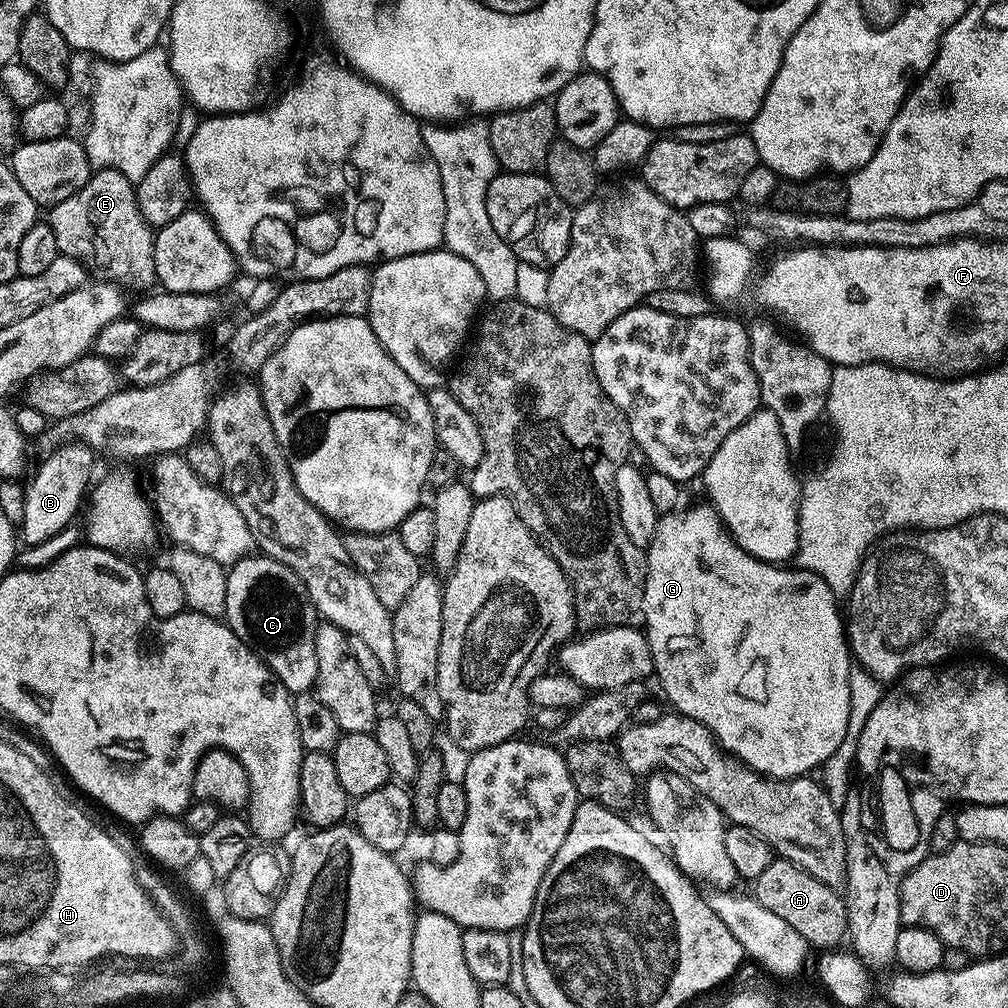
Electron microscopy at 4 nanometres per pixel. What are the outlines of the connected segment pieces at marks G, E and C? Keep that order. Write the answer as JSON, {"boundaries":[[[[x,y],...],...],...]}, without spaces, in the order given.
{"boundaries":[[[[704,502],[694,505],[693,508],[686,508],[661,515],[657,519],[656,533],[646,549],[648,577],[644,583],[642,631],[647,636],[652,651],[652,666],[659,687],[668,695],[669,702],[673,704],[671,707],[677,713],[696,719],[702,726],[708,727],[718,739],[720,747],[742,763],[749,764],[755,772],[775,776],[777,780],[786,780],[811,773],[811,768],[819,769],[827,765],[830,761],[828,759],[836,751],[841,751],[840,743],[848,736],[848,723],[852,720],[854,708],[854,701],[850,698],[850,676],[854,660],[850,655],[846,624],[844,628],[843,622],[840,621],[840,608],[836,605],[839,604],[837,596],[830,590],[830,586],[826,586],[826,582],[822,582],[822,578],[818,578],[813,572],[791,572],[788,566],[777,566],[767,564],[765,560],[756,560],[749,552],[739,548],[711,503]]],[[[101,168],[93,171],[86,186],[70,198],[51,205],[46,223],[54,230],[54,242],[58,242],[61,256],[69,256],[83,264],[97,281],[111,282],[129,293],[144,294],[157,287],[154,270],[154,232],[142,218],[140,207],[136,201],[136,190],[128,181],[126,174],[113,168]]],[[[263,554],[245,556],[244,559],[231,565],[227,569],[227,574],[226,610],[223,619],[228,627],[232,628],[238,639],[248,645],[268,665],[268,669],[279,678],[282,686],[286,686],[289,692],[295,694],[309,691],[315,685],[318,674],[318,654],[314,650],[318,613],[298,574],[294,574],[294,570],[290,570],[273,556]]]]}

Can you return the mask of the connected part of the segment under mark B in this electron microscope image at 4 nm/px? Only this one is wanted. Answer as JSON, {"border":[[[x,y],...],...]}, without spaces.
{"border":[[[79,440],[61,443],[60,448],[50,455],[40,466],[31,484],[25,485],[26,498],[23,522],[20,525],[20,538],[25,545],[38,545],[69,527],[72,518],[79,513],[86,491],[94,475],[96,453],[88,444]]]}

